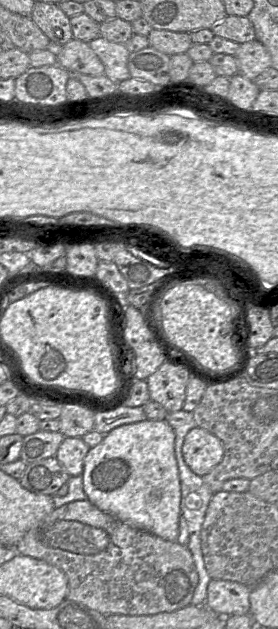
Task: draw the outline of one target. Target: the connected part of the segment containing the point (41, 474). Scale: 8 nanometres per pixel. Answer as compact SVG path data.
M53 456L27 464L24 475L19 481L30 492L53 496L70 477Z

